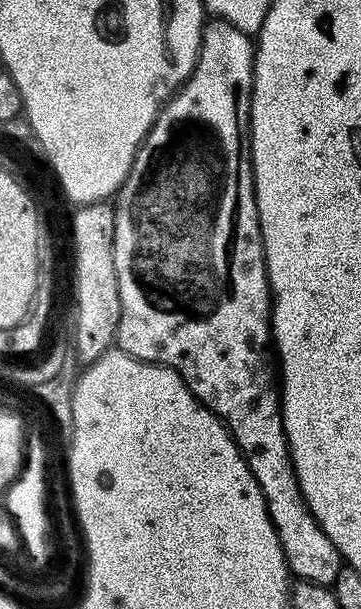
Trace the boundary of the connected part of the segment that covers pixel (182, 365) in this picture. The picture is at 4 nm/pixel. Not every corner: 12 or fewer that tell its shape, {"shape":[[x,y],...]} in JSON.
{"shape":[[203,26],[113,197],[117,348],[249,466],[287,571],[301,494],[251,177],[252,37]]}

